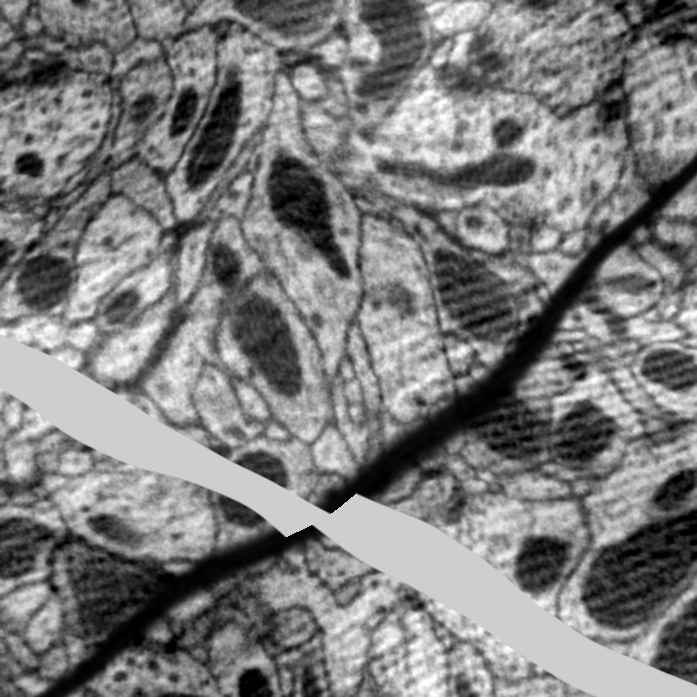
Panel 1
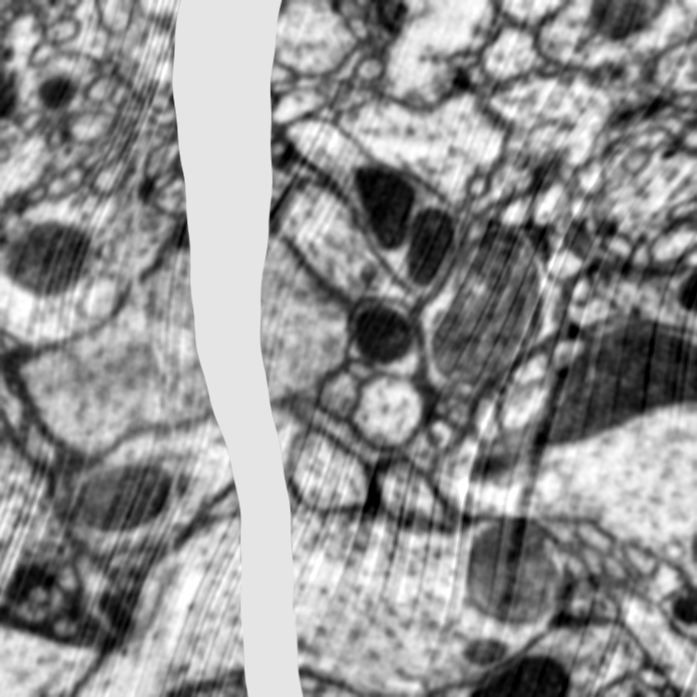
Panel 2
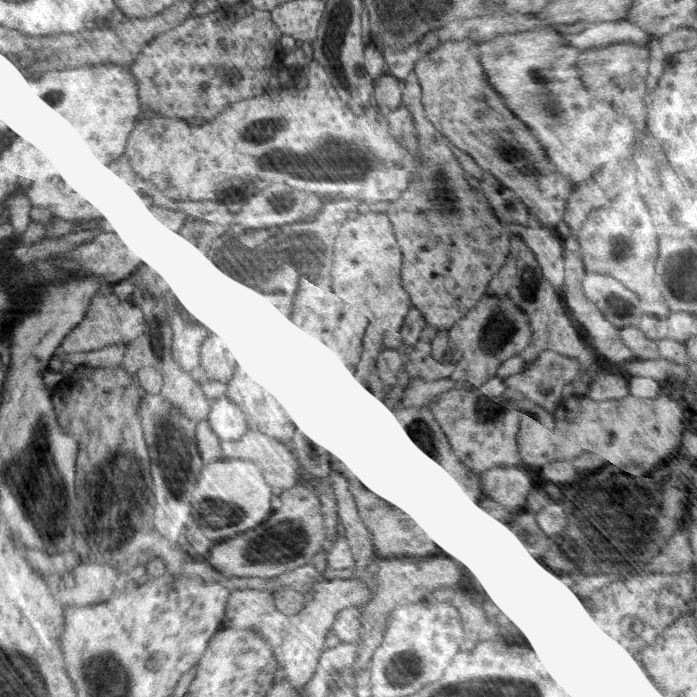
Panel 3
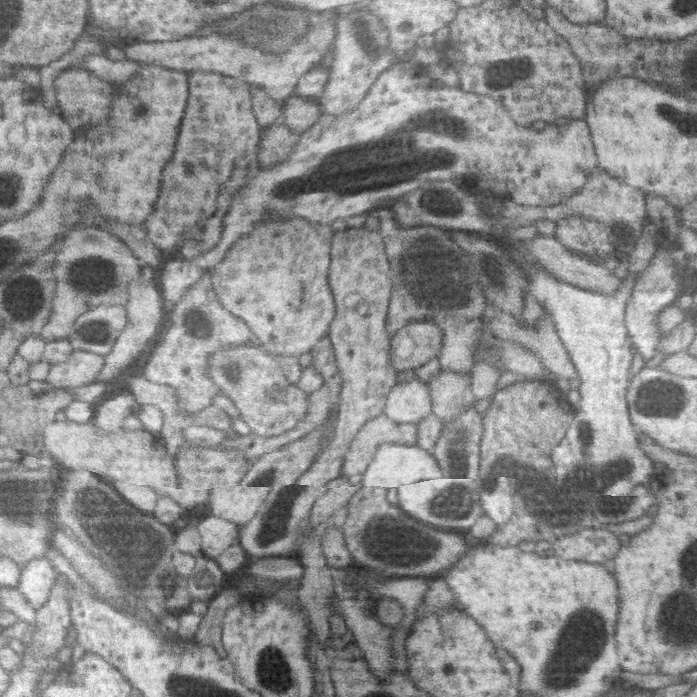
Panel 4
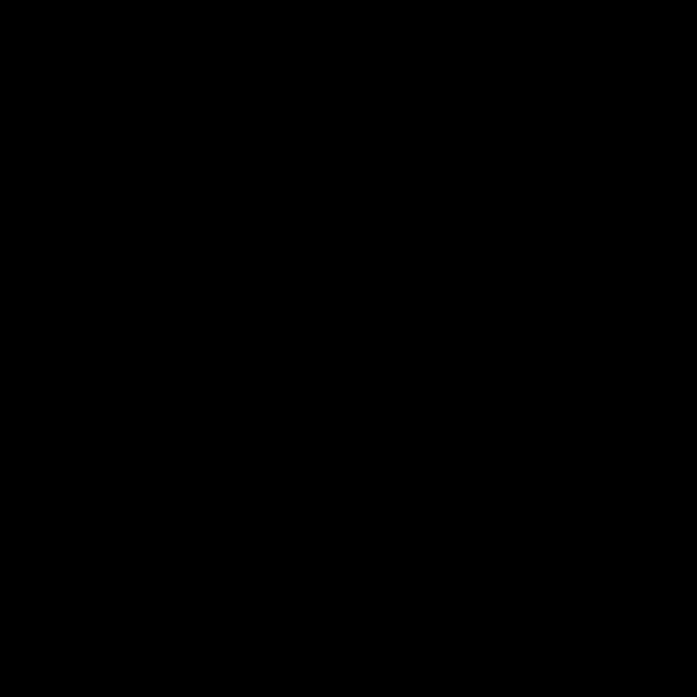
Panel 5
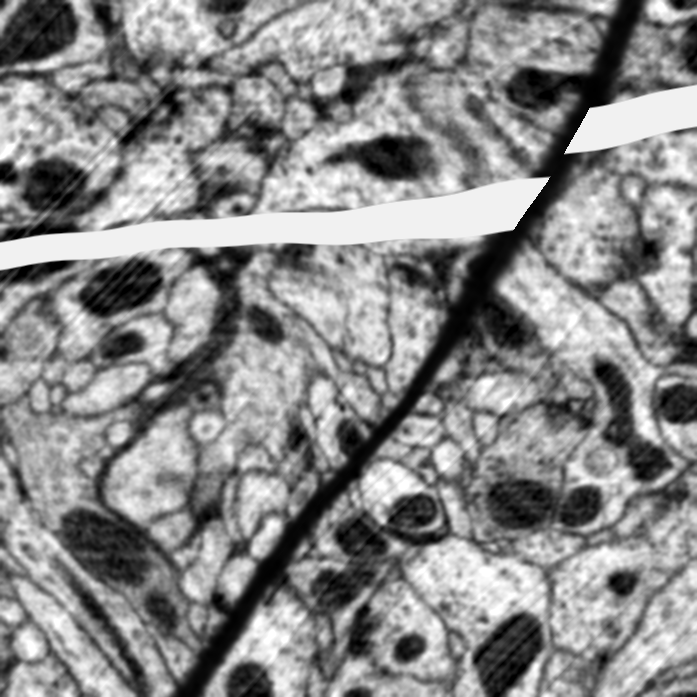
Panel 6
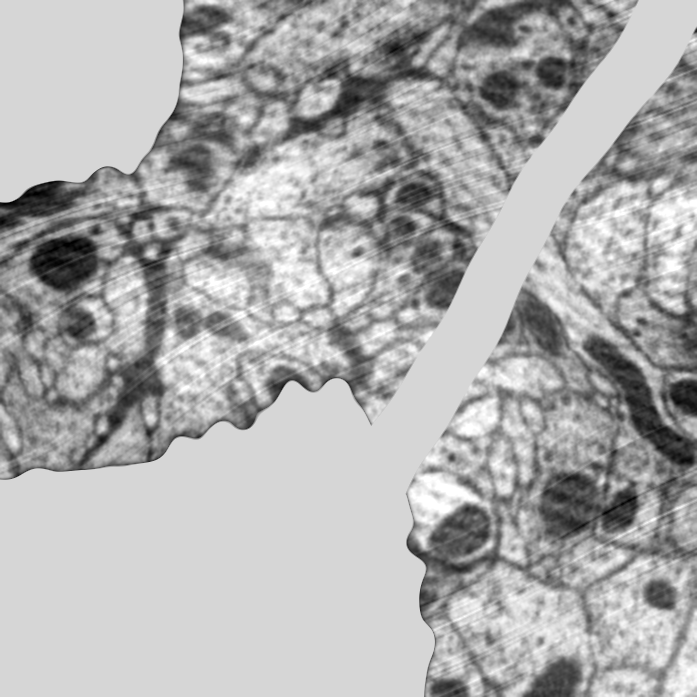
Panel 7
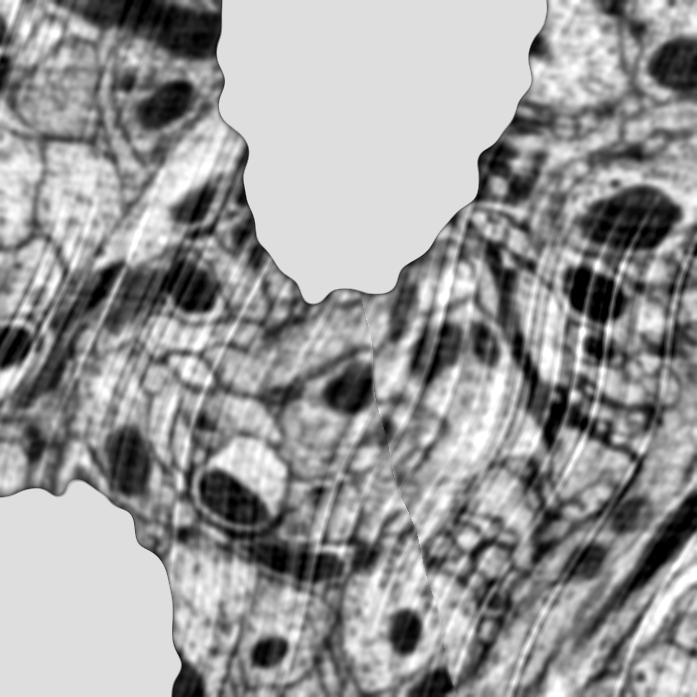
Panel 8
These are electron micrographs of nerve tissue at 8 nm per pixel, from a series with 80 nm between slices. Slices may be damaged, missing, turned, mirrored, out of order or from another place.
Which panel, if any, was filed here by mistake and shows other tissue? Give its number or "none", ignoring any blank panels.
2

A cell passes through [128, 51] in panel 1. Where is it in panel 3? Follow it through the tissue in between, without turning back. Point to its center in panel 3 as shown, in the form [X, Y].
[619, 31]

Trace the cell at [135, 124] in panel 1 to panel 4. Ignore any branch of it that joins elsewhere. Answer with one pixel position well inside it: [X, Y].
[85, 98]

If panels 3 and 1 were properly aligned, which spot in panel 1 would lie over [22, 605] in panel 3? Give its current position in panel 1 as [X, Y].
[612, 508]

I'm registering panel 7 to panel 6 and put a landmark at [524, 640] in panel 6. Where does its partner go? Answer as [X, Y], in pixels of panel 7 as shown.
[567, 676]

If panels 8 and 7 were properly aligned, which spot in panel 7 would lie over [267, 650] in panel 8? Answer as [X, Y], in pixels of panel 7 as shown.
[451, 689]

